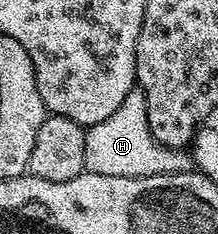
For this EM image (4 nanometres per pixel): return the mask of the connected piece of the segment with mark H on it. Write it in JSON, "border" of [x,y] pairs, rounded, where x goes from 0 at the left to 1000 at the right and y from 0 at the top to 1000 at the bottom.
{"border":[[[606,385],[573,402],[555,453],[482,504],[482,521],[422,530],[394,551],[390,722],[445,744],[541,752],[716,752],[780,735],[853,735],[867,684],[835,645],[729,615],[683,538],[674,440],[651,393]]]}

